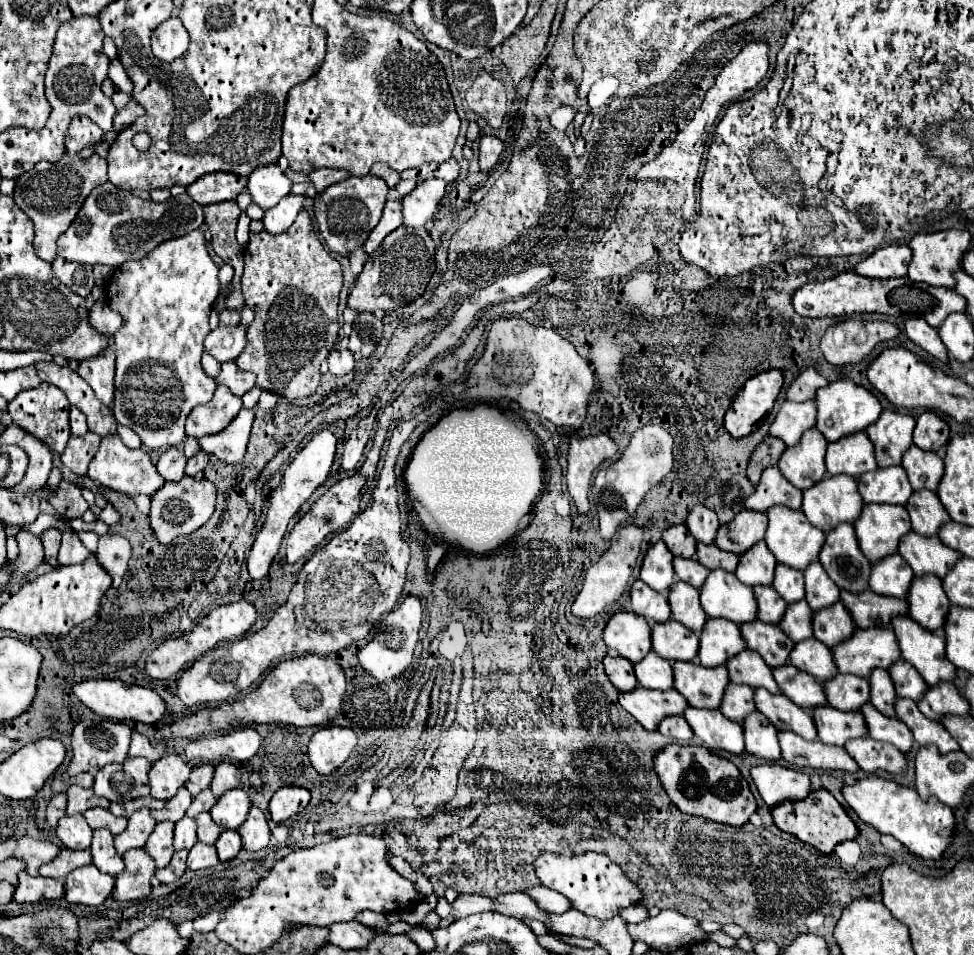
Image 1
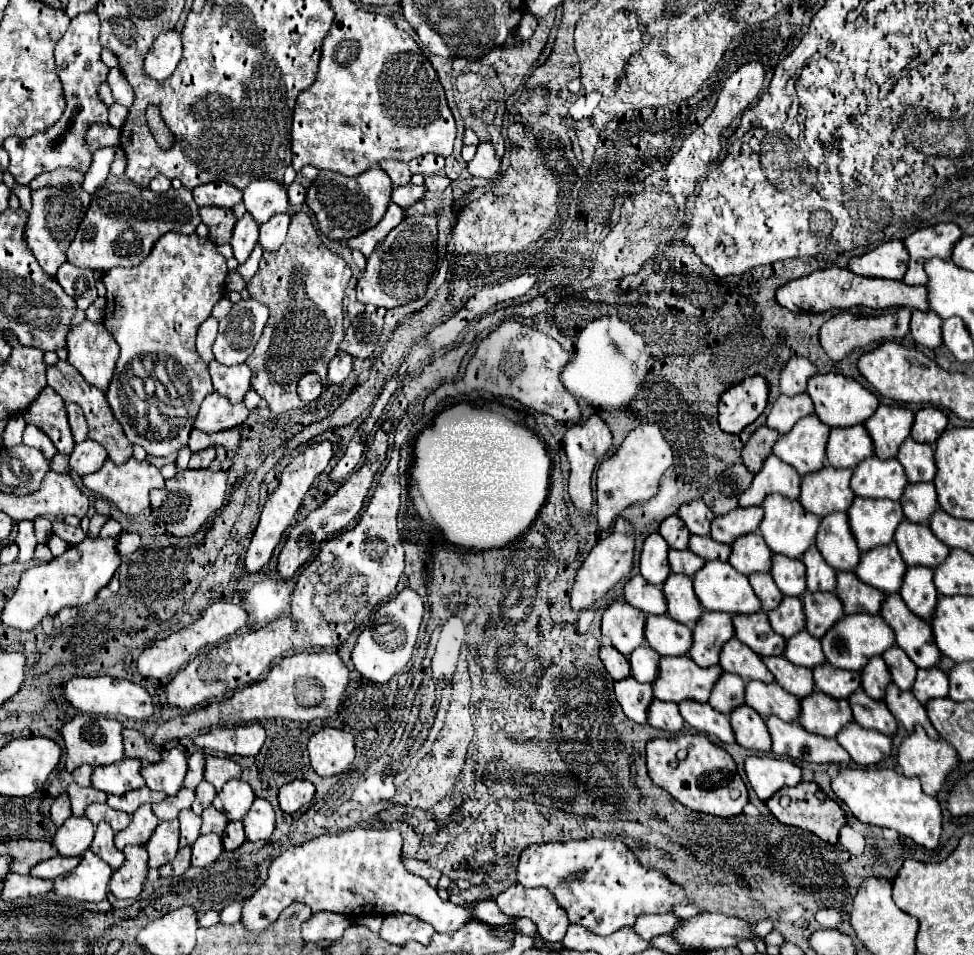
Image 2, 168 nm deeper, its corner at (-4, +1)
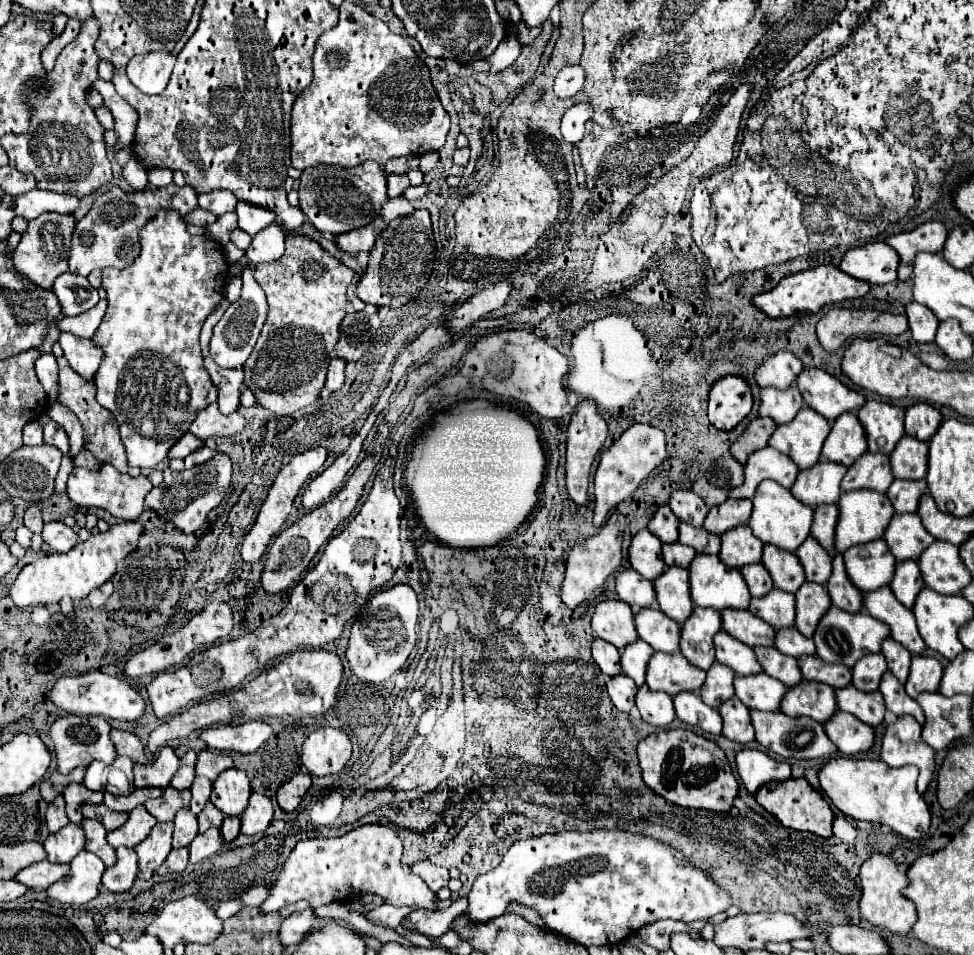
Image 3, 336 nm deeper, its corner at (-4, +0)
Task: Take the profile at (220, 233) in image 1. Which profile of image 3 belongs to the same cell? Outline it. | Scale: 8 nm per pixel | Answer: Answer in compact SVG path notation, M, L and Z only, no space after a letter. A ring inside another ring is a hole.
M194 209L194 211L190 211L190 213L186 213L184 215L184 221L186 223L190 223L190 225L200 225L200 227L206 227L206 225L210 225L210 223L214 223L216 221L216 217L210 213L210 211L204 211L204 209Z

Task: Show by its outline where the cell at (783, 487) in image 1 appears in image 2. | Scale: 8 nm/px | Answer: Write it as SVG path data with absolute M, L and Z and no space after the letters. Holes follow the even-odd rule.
M770 454L764 460L760 474L754 476L752 486L740 496L740 506L762 506L768 494L782 494L790 500L798 500L800 496L800 476L792 466Z

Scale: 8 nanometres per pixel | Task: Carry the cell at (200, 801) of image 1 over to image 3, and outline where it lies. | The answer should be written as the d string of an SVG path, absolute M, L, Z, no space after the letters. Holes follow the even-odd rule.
M196 777L196 779L194 779L194 783L192 783L192 787L190 787L190 791L192 791L190 809L194 811L194 815L198 815L198 813L204 809L204 805L208 803L208 799L210 799L210 789L212 789L212 783L210 783L208 779L204 779L204 777Z

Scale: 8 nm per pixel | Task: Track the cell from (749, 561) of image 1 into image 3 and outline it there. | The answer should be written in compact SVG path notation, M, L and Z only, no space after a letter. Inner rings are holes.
M738 525L730 531L726 531L722 537L722 549L718 557L732 569L740 569L750 563L758 563L762 559L762 547L760 539L756 539L748 525Z

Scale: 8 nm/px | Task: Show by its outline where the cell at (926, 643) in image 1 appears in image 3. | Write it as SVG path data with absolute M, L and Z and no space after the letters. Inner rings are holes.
M888 587L864 593L864 609L872 617L884 621L890 627L890 635L910 653L920 655L926 649L926 643L920 639L916 621L912 619L912 611L904 607Z

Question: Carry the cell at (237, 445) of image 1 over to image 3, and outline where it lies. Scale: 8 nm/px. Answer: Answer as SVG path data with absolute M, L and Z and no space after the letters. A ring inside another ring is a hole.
M186 433L186 435L182 435L182 437L170 447L168 457L170 457L170 459L176 459L176 457L178 457L178 459L184 459L188 453L200 449L202 445L204 445L204 441L196 439L192 433Z

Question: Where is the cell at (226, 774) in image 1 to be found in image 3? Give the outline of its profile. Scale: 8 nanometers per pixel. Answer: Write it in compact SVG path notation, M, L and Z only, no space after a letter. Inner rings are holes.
M200 751L198 753L198 761L196 761L196 775L208 777L210 781L214 781L222 771L230 769L232 757L230 755L222 755L222 753L214 753L214 751Z

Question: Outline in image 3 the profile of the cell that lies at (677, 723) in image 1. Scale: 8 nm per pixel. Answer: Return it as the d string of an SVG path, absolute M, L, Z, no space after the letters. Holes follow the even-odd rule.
M646 685L636 691L636 707L642 719L654 727L668 727L676 717L672 697L664 691L650 691Z

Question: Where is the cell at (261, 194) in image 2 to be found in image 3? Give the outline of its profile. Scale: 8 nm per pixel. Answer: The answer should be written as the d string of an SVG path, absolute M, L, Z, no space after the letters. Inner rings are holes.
M238 201L236 215L238 215L238 229L248 233L250 237L254 237L258 231L268 227L276 219L272 211L264 211L262 207L252 207L250 203L244 201Z

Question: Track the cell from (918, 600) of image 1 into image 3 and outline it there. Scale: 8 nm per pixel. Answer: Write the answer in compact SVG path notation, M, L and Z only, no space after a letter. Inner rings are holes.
M902 561L896 563L894 569L894 577L890 581L890 589L896 595L896 599L900 603L904 603L904 607L912 607L912 603L916 601L916 595L920 593L920 589L924 587L922 575L920 575L920 567L916 561Z

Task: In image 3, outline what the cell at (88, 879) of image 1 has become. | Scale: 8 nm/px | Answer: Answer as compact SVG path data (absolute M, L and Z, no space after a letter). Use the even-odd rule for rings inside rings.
M80 851L70 861L70 871L48 887L48 897L68 905L84 905L98 895L98 885L104 873L104 863L88 851Z

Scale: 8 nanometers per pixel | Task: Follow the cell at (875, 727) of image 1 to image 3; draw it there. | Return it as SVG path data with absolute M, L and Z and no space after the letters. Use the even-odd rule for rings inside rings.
M846 685L836 689L836 703L838 703L838 709L844 709L846 713L856 715L860 721L872 727L884 721L886 707L880 691L866 693L866 691L858 691L852 685Z

